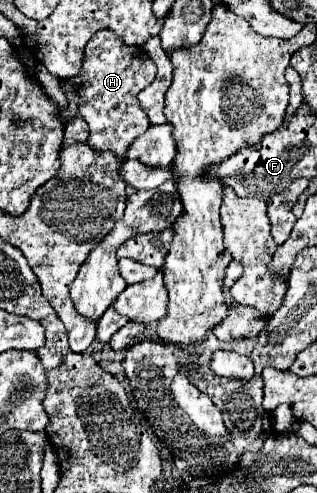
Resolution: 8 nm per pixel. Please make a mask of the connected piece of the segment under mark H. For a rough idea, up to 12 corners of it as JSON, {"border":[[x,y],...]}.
{"border":[[111,31],[85,45],[61,81],[61,123],[123,159],[149,129],[137,95],[155,79],[141,47]]}

